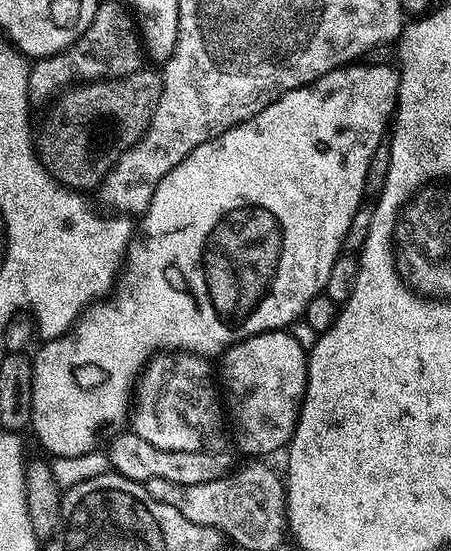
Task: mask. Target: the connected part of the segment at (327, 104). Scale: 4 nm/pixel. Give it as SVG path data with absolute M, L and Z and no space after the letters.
M353 62L344 65L342 68L336 68L333 72L327 72L322 78L315 80L311 86L307 88L295 88L286 94L282 94L282 98L278 98L272 104L266 105L262 111L256 116L251 116L246 122L235 124L230 130L226 130L222 134L218 134L218 138L214 138L210 142L202 142L202 146L198 146L198 150L194 150L182 162L178 162L178 166L174 166L174 170L170 170L170 174L166 174L166 178L162 178L162 182L158 182L158 190L154 190L154 198L150 202L148 211L142 217L144 223L144 233L137 235L132 243L128 245L128 254L126 263L122 269L122 277L118 286L118 291L115 293L116 301L113 304L109 302L102 302L90 308L83 318L76 321L71 329L64 333L64 335L54 338L53 340L45 340L39 346L40 349L34 352L34 359L32 362L32 423L30 425L31 431L36 431L36 436L40 439L40 444L46 451L52 452L53 457L58 456L74 456L82 455L87 452L97 451L98 444L96 439L100 436L100 431L103 428L108 428L111 424L125 423L126 415L128 412L128 405L130 402L130 395L134 390L134 383L138 375L143 369L144 365L150 360L153 354L161 350L179 350L181 352L194 352L205 358L212 358L212 355L223 353L225 348L232 347L237 344L239 340L245 340L251 336L257 336L263 332L274 332L277 330L287 329L289 326L296 323L297 320L303 317L304 312L307 310L308 303L316 296L324 292L324 287L327 284L327 278L330 277L331 267L334 266L337 259L342 256L342 249L344 247L344 239L350 230L350 222L354 222L354 214L365 203L364 198L364 183L366 182L366 170L370 170L370 158L374 158L374 150L378 150L380 144L385 143L386 133L390 128L390 117L396 111L396 95L400 89L400 74L395 67L392 68L388 64L364 64L368 62Z

